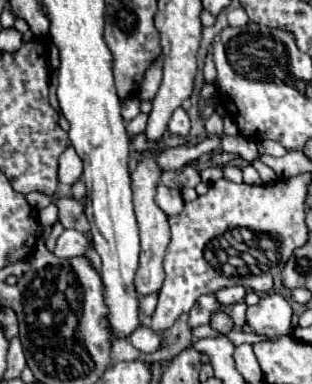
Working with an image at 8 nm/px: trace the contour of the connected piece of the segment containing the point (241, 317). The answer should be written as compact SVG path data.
M245 302L233 304L233 308L231 308L231 318L233 318L233 322L235 322L237 328L241 328L245 324L245 310L247 310Z

